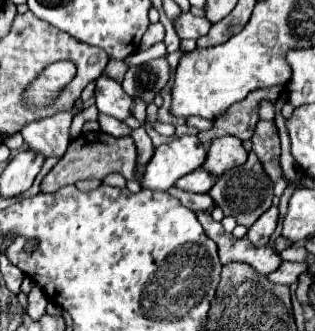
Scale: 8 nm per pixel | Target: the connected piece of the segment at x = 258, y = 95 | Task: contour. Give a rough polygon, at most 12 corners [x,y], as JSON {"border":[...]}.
{"border":[[284,86],[254,90],[232,104],[214,126],[198,132],[204,146],[214,138],[250,140],[260,102],[276,102]]}

